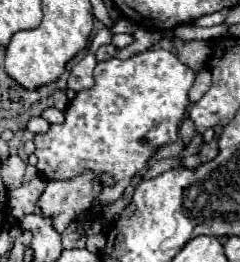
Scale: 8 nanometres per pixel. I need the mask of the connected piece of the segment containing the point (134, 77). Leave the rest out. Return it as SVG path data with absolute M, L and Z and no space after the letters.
M148 49L126 61L114 57L98 63L94 69L96 85L76 95L76 99L66 109L66 121L62 125L52 125L46 135L34 137L38 173L44 175L46 179L72 179L86 169L92 169L96 173L102 171L112 173L116 185L104 187L104 191L96 197L96 203L100 203L96 211L102 211L104 205L116 201L122 195L134 173L138 173L146 165L146 161L158 147L176 141L178 125L188 105L188 89L192 87L194 77L196 77L194 69L180 63L178 57L166 49Z

